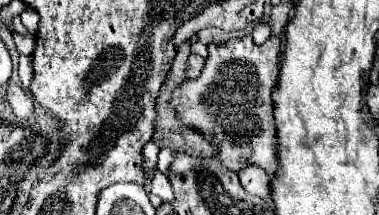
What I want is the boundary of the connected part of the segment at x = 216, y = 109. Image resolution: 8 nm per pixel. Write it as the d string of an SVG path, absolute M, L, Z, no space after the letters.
M244 36L238 40L230 40L224 44L210 44L208 46L210 58L206 60L206 66L202 74L196 80L184 82L174 94L172 104L176 112L180 114L182 122L186 126L198 128L212 144L218 146L218 156L226 164L226 168L238 172L246 164L256 164L264 168L268 174L276 172L276 130L274 130L274 118L272 118L272 100L270 92L276 84L278 76L278 60L280 60L280 40L272 36L262 46L256 46L252 42L252 36Z

